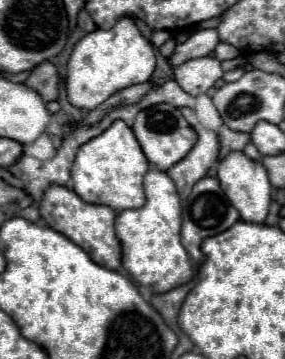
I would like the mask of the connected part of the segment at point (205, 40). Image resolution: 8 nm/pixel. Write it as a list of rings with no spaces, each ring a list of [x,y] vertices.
[[[199,30],[195,32],[187,42],[179,44],[175,48],[175,54],[169,58],[171,66],[177,66],[189,58],[201,58],[201,56],[209,56],[215,46],[219,44],[219,34],[217,30]]]

